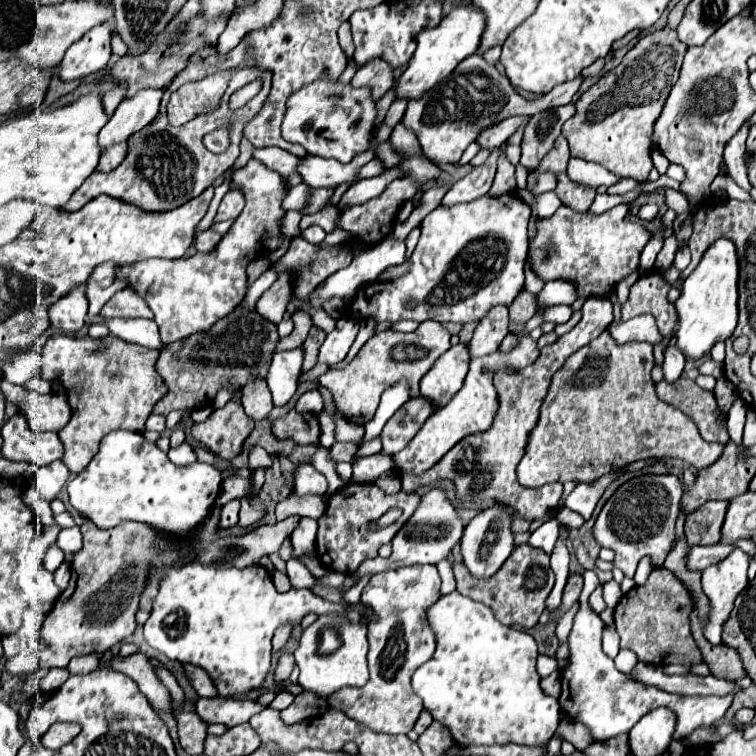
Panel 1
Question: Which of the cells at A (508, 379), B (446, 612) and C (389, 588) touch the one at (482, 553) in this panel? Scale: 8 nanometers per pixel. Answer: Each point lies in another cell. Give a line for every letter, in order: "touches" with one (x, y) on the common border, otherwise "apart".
A: touches (501, 503)
B: apart
C: apart

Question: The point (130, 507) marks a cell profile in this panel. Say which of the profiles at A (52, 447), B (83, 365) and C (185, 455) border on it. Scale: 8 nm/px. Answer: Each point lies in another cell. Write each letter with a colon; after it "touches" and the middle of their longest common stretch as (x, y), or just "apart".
A: apart
B: touches (102, 439)
C: touches (178, 465)

